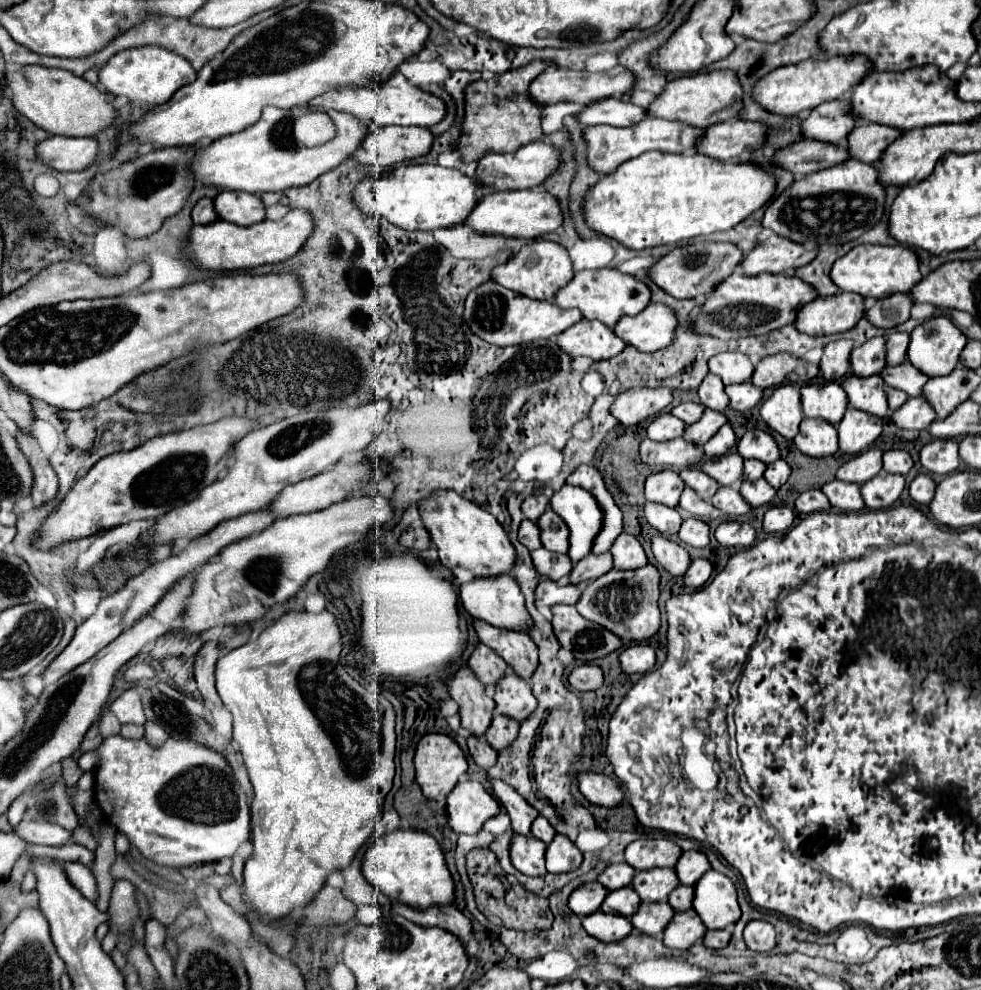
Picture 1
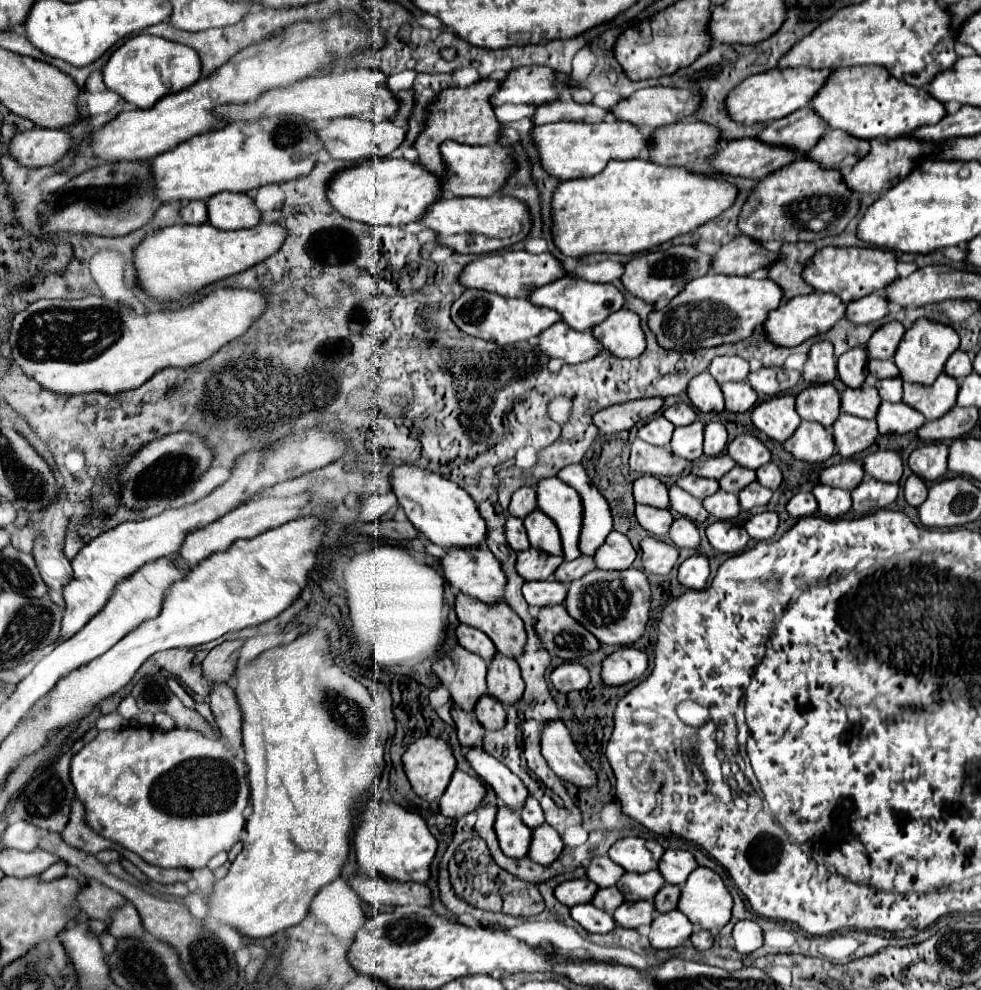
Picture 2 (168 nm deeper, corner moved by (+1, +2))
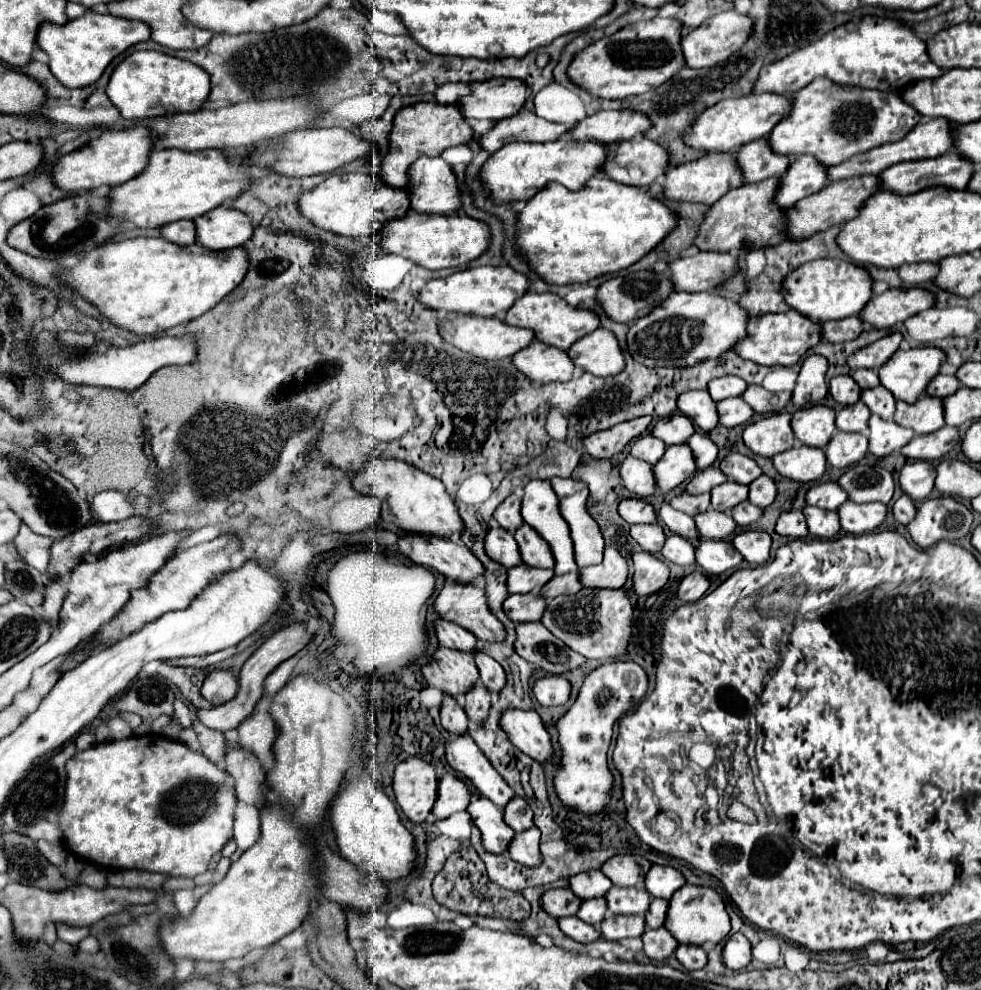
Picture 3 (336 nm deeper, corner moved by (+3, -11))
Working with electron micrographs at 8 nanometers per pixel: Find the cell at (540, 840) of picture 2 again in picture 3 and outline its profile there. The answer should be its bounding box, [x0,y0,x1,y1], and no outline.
[507,827,541,865]

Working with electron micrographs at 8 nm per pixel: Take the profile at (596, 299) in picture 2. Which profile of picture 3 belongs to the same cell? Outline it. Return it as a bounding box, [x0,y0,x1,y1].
[503,293,599,351]

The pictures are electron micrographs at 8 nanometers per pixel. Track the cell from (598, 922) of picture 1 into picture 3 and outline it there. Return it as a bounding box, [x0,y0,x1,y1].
[559,917,601,943]

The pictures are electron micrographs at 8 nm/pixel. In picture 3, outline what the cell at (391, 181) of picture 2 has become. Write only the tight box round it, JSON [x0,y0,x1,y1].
[297,173,407,237]

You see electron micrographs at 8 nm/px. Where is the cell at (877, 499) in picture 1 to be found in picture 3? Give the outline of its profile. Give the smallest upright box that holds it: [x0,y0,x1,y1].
[837,501,887,535]

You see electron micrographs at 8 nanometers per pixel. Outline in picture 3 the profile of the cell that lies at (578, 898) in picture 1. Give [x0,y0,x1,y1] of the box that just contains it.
[541,889,581,919]

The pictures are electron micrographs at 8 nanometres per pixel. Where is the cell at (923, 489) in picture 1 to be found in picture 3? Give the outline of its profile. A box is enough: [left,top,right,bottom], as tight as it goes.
[893,495,917,525]

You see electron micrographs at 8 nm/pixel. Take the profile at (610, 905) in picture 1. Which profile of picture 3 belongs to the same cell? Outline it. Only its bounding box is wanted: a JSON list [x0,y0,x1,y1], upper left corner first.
[577,897,607,927]

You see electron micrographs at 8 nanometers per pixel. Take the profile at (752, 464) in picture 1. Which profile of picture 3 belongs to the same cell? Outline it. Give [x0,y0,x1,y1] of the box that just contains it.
[711,481,749,513]

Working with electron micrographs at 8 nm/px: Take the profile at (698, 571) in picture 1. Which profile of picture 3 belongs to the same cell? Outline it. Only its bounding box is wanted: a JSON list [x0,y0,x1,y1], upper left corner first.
[677,571,709,603]

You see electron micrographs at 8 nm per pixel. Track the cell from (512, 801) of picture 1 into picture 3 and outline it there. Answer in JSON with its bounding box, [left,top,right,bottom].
[445,733,515,809]

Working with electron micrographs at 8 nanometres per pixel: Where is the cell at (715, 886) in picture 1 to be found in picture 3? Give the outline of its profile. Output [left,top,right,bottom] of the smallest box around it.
[665,885,731,945]

